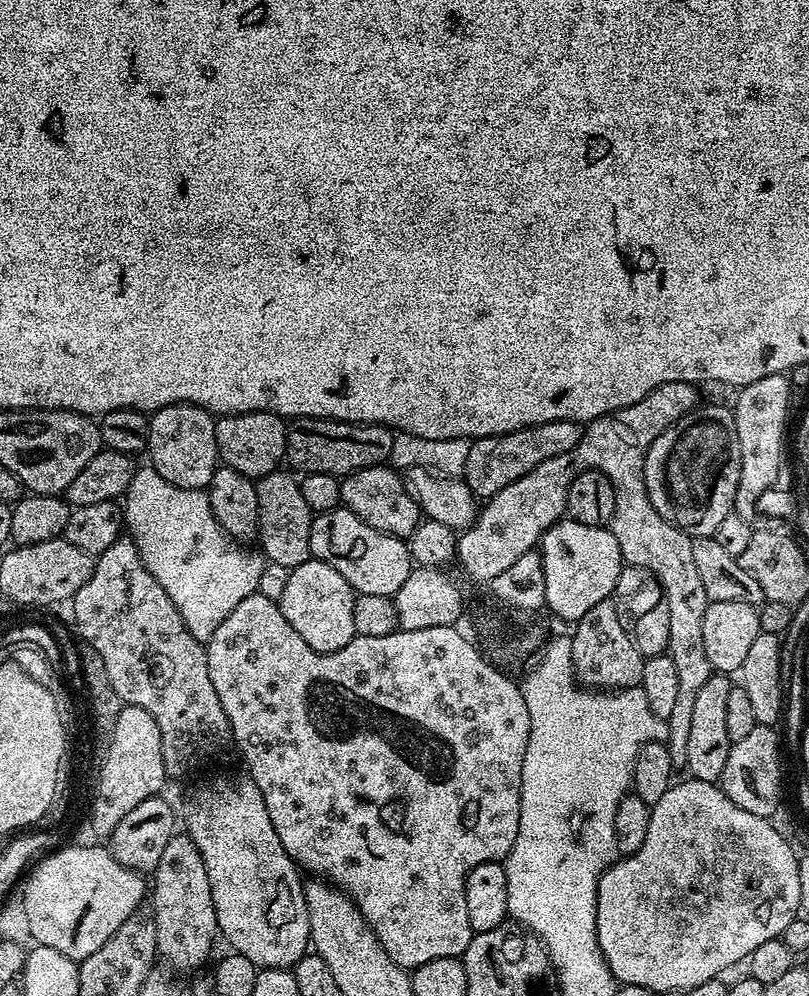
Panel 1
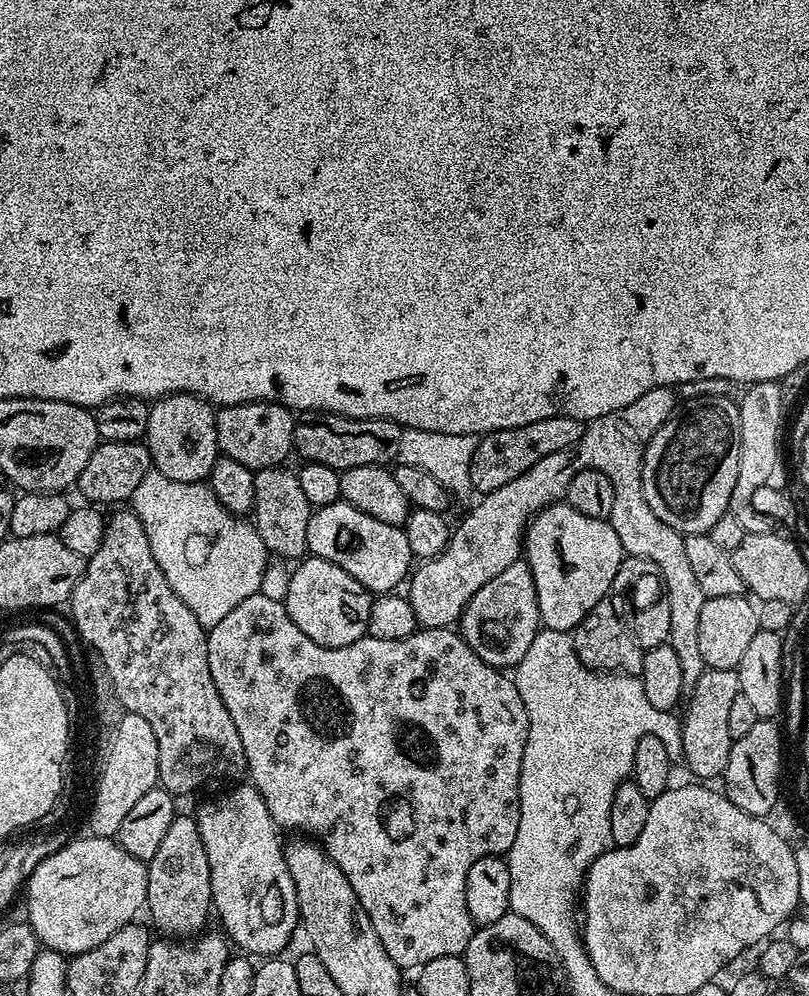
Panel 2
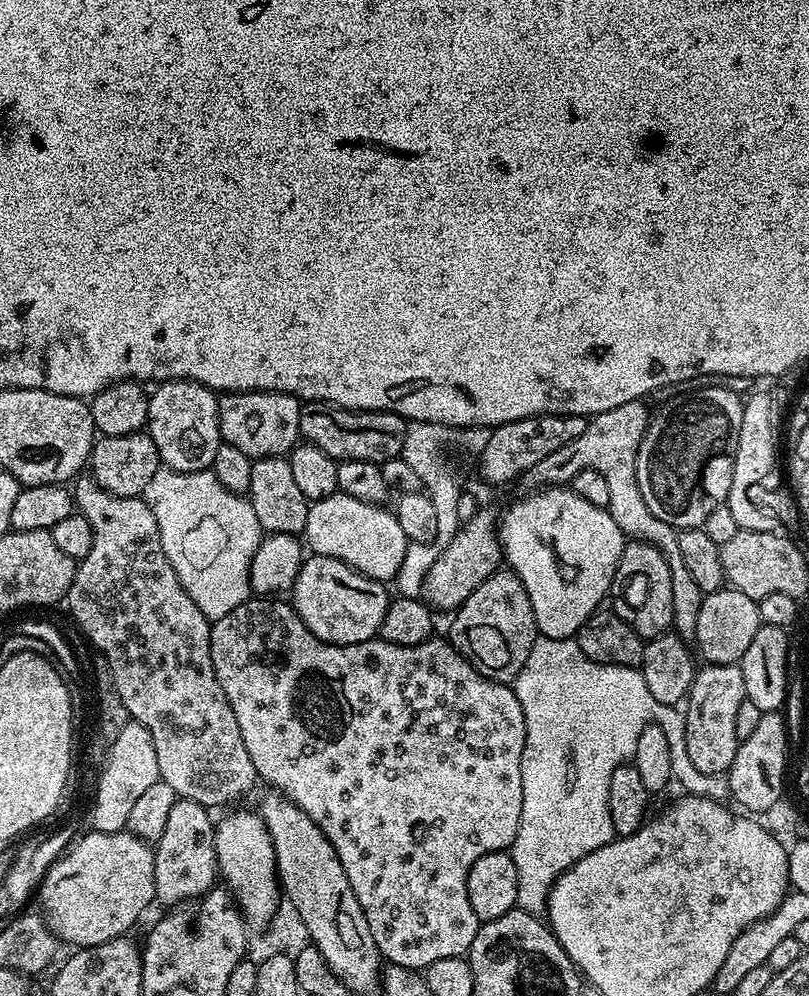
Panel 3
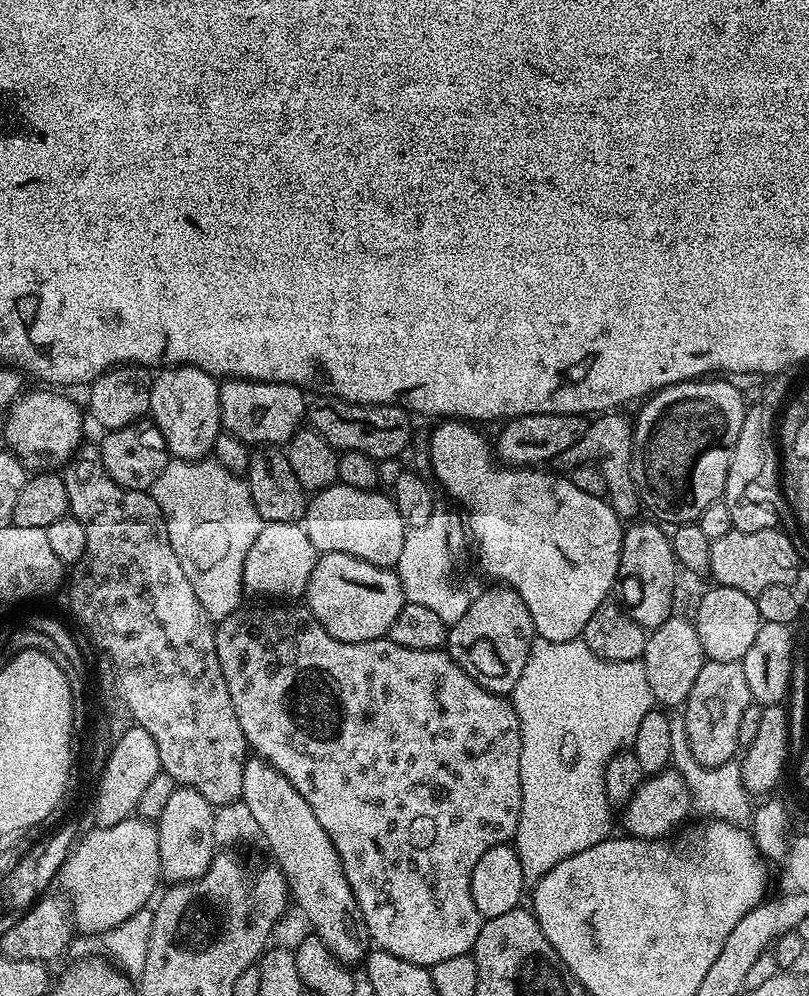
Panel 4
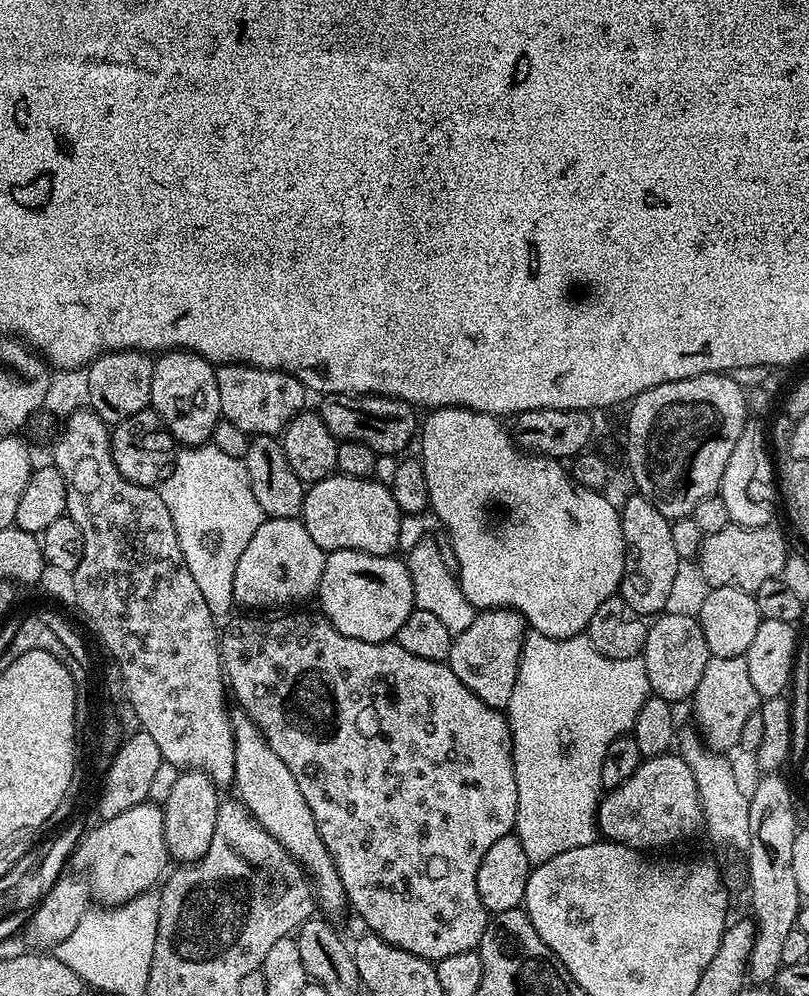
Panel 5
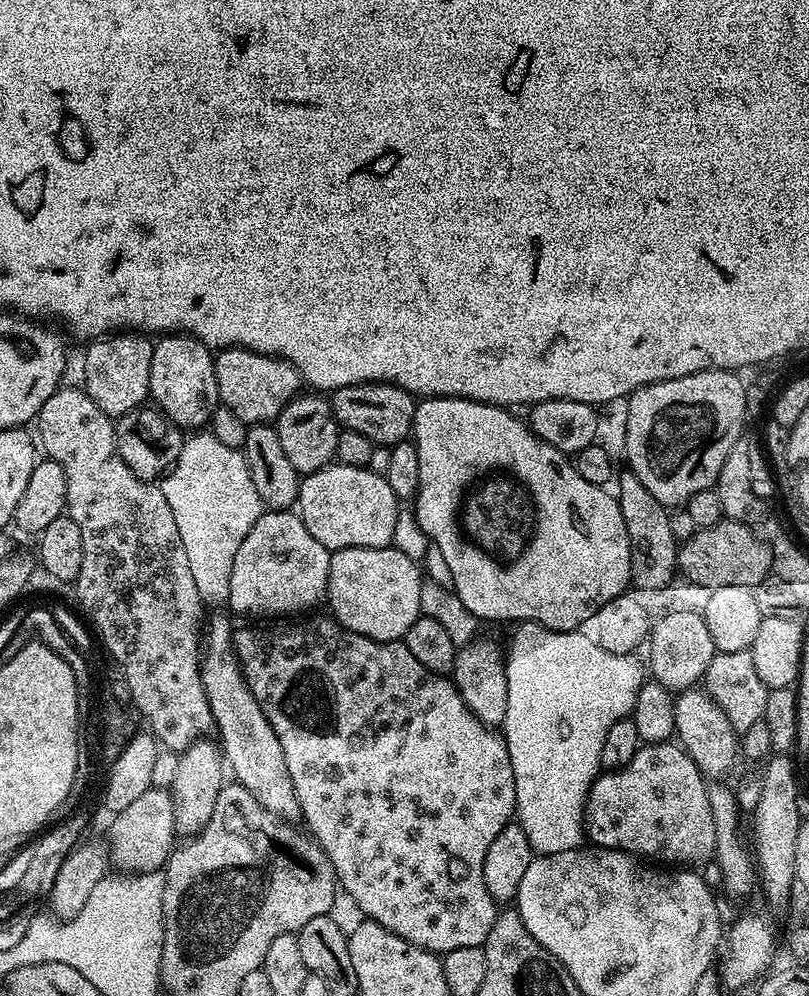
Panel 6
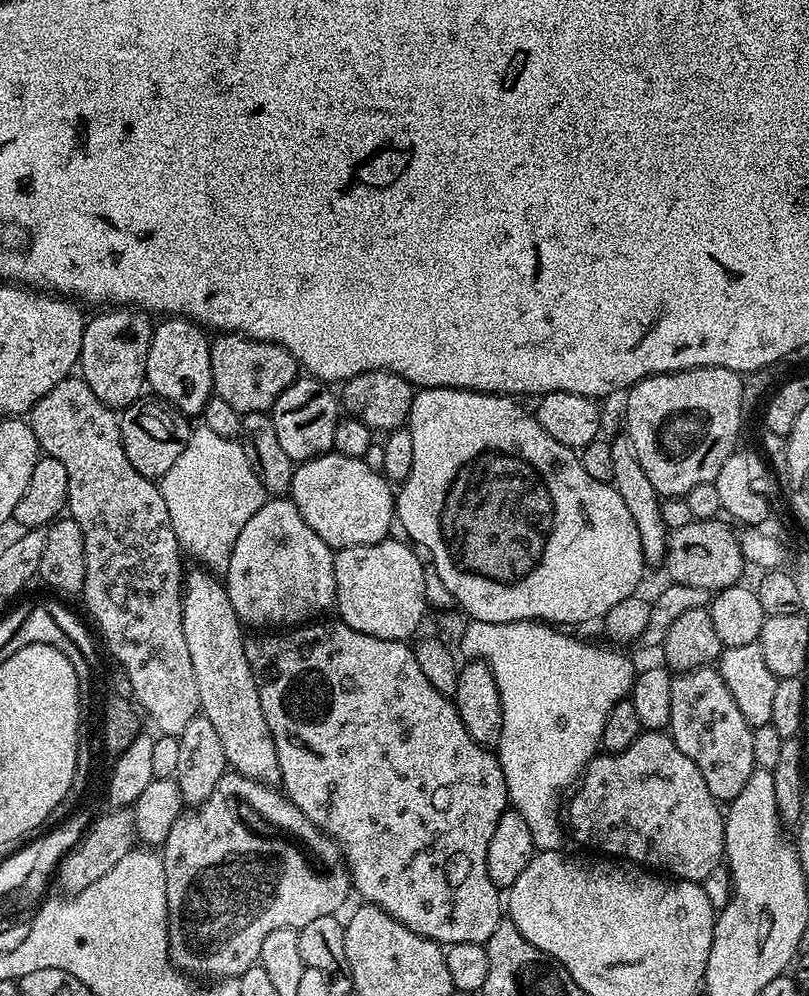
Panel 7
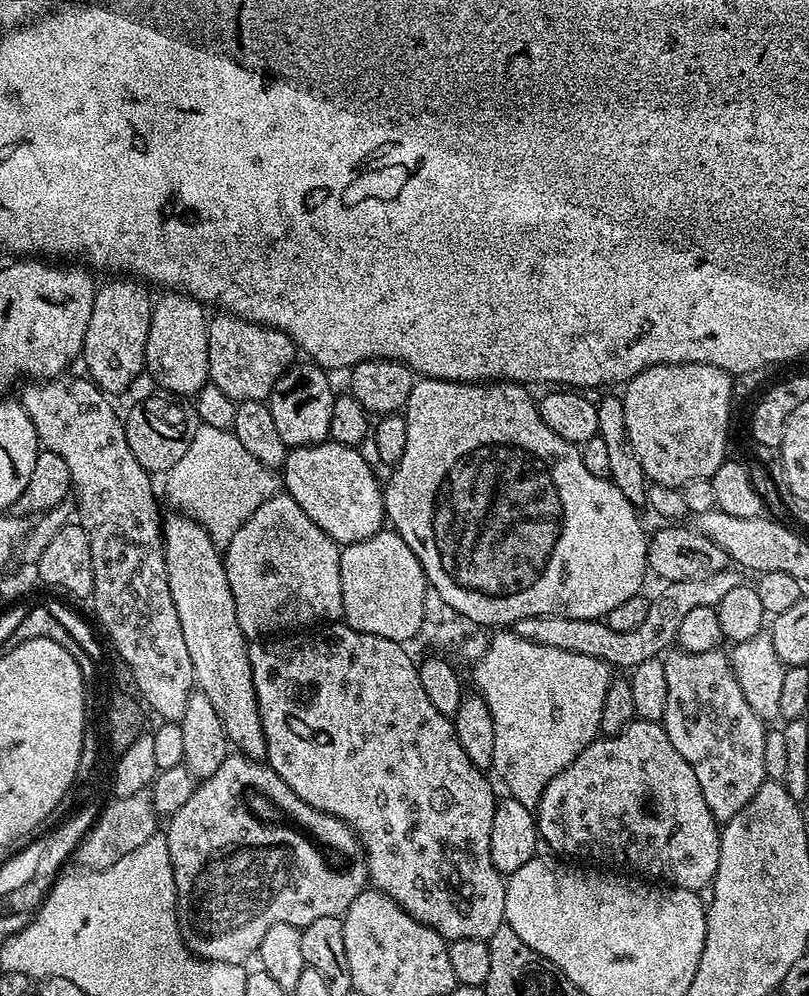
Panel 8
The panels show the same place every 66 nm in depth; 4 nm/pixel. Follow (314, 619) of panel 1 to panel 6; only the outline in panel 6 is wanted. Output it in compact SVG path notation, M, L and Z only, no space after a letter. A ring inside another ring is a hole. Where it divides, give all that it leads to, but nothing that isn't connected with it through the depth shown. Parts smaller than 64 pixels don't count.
M397 546L387 548L337 548L330 558L330 574L328 575L327 607L332 607L331 615L346 630L354 634L362 634L371 640L383 644L403 641L406 630L414 626L420 617L420 599L424 584L422 568L416 564Z

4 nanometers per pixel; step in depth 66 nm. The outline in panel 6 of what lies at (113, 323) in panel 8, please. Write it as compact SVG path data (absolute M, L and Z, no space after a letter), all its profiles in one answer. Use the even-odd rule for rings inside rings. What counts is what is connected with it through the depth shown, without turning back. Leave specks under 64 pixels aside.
M121 330L101 336L99 340L91 341L87 345L82 387L108 416L122 417L141 407L149 399L152 346L153 341L147 335L135 330Z

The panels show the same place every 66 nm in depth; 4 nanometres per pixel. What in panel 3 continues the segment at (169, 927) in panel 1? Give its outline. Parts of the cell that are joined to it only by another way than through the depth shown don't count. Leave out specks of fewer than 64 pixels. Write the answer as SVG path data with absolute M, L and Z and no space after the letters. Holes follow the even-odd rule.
M177 799L176 804L170 810L169 816L166 817L166 830L162 830L162 838L158 838L154 841L154 886L156 887L156 900L159 901L159 903L168 904L164 906L179 906L185 902L191 901L193 899L191 896L202 898L208 893L209 889L217 883L218 873L216 870L216 851L214 850L216 832L214 829L214 820L211 820L208 816L211 816L209 809L203 808L198 802Z

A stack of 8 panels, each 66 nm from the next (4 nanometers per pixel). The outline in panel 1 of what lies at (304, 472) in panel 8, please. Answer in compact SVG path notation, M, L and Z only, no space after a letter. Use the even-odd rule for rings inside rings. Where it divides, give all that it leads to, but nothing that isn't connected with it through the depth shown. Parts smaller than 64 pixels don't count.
M343 506L335 508L333 512L319 513L312 521L310 534L310 550L313 557L338 570L346 582L350 582L352 589L361 596L366 594L382 594L395 597L397 590L410 578L414 567L411 547L401 537L382 534L382 530L374 530L374 526L366 526L362 518L358 518L349 508Z

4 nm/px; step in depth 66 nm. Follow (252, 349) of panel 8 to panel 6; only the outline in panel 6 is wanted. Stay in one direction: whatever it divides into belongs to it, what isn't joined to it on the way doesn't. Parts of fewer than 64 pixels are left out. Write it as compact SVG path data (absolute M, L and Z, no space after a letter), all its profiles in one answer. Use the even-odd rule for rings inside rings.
M230 347L215 353L214 374L218 378L218 394L223 407L234 410L249 426L272 424L284 407L301 391L302 377L290 361L281 357Z

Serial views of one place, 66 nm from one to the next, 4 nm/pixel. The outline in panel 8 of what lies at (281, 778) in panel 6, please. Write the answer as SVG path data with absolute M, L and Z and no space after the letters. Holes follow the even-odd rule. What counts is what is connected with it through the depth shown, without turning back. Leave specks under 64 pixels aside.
M172 514L163 521L164 557L166 574L170 582L170 598L178 610L178 622L182 622L182 638L186 638L186 650L190 650L190 666L194 670L195 687L206 698L210 698L215 713L222 722L222 730L228 735L229 745L236 744L249 760L263 761L268 755L266 738L262 730L262 718L258 710L258 698L254 690L254 678L248 657L249 641L238 626L238 614L234 610L234 594L230 594L230 582L226 578L224 557L221 549L210 538L210 534L195 520L183 515Z

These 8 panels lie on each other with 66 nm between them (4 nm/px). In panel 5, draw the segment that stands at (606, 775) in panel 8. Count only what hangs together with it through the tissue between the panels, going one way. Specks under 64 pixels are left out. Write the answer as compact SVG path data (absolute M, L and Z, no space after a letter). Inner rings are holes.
M679 754L641 759L638 770L634 770L634 774L630 774L622 786L607 789L596 806L599 835L614 844L637 850L668 848L694 835L696 831L700 832L703 823L693 771Z

